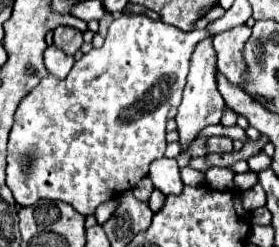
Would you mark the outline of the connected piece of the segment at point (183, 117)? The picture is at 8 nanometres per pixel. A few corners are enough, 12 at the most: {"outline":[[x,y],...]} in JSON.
{"outline":[[213,35],[197,43],[175,117],[181,149],[221,121]]}

